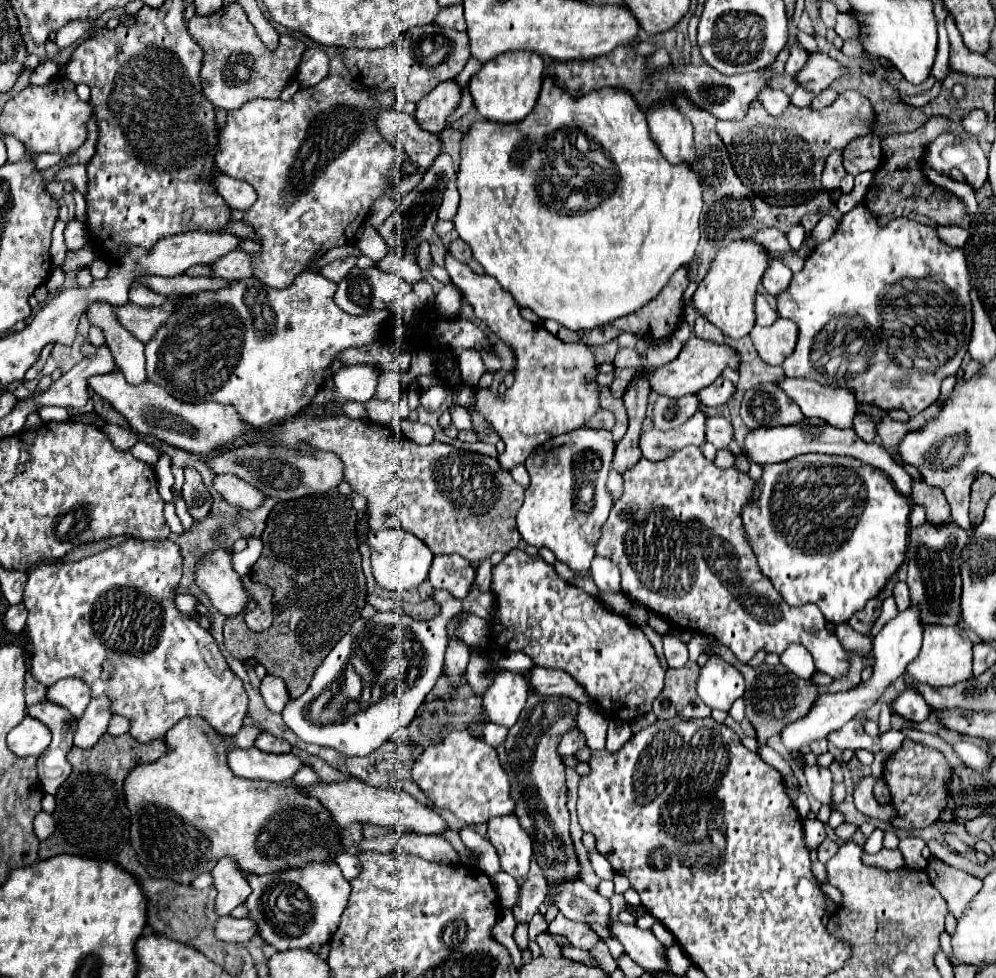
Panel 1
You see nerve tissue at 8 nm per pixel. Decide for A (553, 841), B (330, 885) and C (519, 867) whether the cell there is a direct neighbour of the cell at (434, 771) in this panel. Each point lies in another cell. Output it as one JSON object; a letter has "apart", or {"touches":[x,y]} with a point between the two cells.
{"A":{"touches":[507,779]},"B":"apart","C":{"touches":[498,815]}}

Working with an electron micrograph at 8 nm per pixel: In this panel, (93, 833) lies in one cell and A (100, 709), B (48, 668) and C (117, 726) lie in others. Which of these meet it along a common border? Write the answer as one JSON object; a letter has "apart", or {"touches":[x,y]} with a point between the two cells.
{"A":{"touches":[91,746]},"B":{"touches":[144,742]},"C":{"touches":[117,736]}}

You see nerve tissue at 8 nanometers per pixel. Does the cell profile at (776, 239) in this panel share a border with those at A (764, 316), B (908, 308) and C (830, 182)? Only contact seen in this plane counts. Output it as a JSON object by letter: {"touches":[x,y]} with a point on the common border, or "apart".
{"A":"apart","B":"apart","C":"apart"}

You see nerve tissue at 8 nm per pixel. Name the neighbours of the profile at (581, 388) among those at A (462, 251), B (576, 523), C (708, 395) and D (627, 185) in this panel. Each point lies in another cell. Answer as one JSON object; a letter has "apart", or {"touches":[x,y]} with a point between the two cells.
{"A":{"touches":[457,259]},"B":{"touches":[554,437]},"C":"apart","D":{"touches":[503,289]}}

